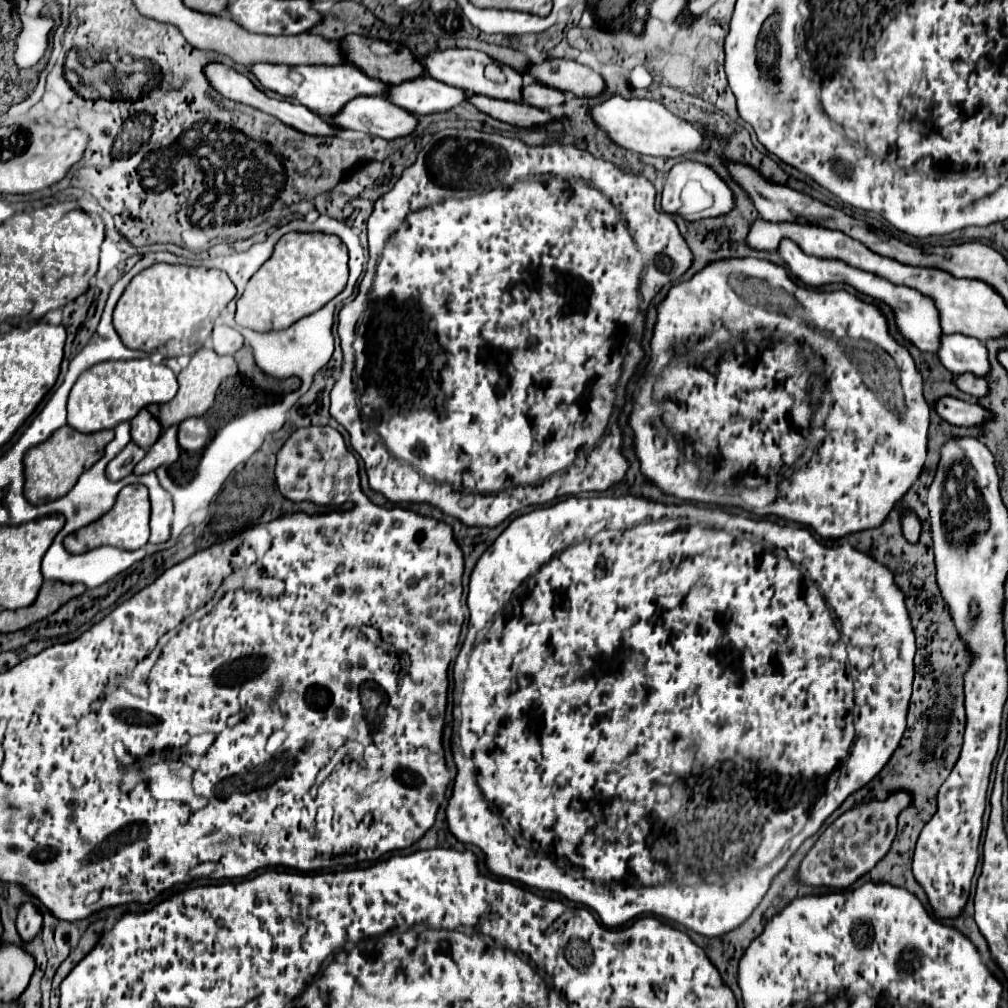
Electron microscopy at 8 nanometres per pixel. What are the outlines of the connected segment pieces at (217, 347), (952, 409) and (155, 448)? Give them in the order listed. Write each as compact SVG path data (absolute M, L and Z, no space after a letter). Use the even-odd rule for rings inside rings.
M217 323L215 329L212 329L211 335L207 337L207 341L203 343L203 347L213 349L217 355L221 355L221 357L233 355L233 359L235 359L236 351L241 349L241 345L243 345L241 333L223 323Z
M941 397L939 401L935 401L935 411L941 419L957 427L979 425L981 419L985 419L983 407L979 407L977 403L965 403L955 397Z
M167 427L161 437L151 445L147 455L135 465L133 473L143 475L149 471L155 471L161 465L171 465L179 459L179 443L177 443L177 427Z

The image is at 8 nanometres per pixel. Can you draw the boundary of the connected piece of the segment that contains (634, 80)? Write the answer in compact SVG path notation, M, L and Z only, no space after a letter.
M635 67L631 71L631 85L633 87L647 87L647 85L651 85L651 81L653 81L653 77L645 67Z

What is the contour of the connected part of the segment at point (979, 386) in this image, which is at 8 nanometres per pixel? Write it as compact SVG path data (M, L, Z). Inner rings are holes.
M963 373L963 375L957 375L953 379L953 383L963 391L963 393L969 393L973 397L985 397L987 395L987 381L983 377L977 377L973 373Z

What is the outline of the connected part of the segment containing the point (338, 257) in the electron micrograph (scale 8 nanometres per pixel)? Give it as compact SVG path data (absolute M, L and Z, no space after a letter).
M285 233L271 255L269 261L261 265L261 269L249 279L243 297L245 301L237 301L237 313L235 321L241 327L255 329L255 331L271 331L271 329L287 329L299 319L319 311L327 301L331 301L337 293L343 291L347 283L347 247L337 239L337 235L327 235L327 233Z

